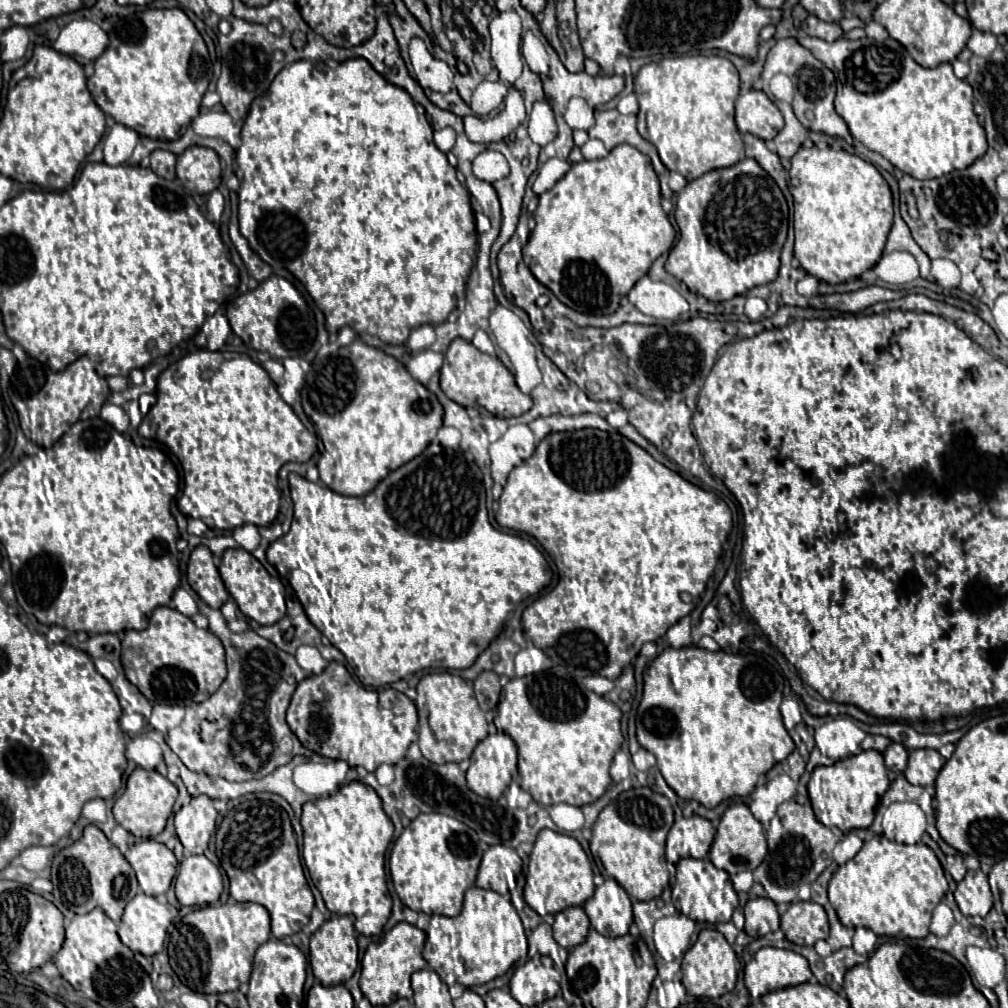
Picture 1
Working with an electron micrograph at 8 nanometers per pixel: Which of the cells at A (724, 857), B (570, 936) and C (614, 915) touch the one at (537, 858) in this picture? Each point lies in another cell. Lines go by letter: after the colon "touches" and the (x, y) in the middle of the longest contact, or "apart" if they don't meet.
A: apart
B: touches (568, 907)
C: touches (589, 897)

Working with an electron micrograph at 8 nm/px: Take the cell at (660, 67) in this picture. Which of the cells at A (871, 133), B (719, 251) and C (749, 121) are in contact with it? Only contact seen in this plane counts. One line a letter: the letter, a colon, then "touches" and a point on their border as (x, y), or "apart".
A: apart
B: touches (715, 169)
C: touches (734, 115)

